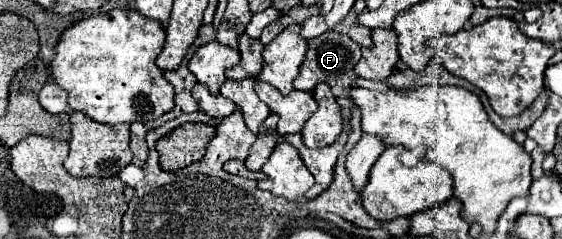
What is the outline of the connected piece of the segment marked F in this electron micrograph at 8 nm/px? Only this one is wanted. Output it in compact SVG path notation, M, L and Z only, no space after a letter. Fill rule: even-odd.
M328 30L322 36L308 40L308 54L304 64L300 66L298 78L294 80L294 88L312 92L318 82L326 82L336 98L344 96L348 90L352 90L352 84L358 78L354 74L354 66L360 62L360 50L362 48L350 36L342 36L334 30Z

